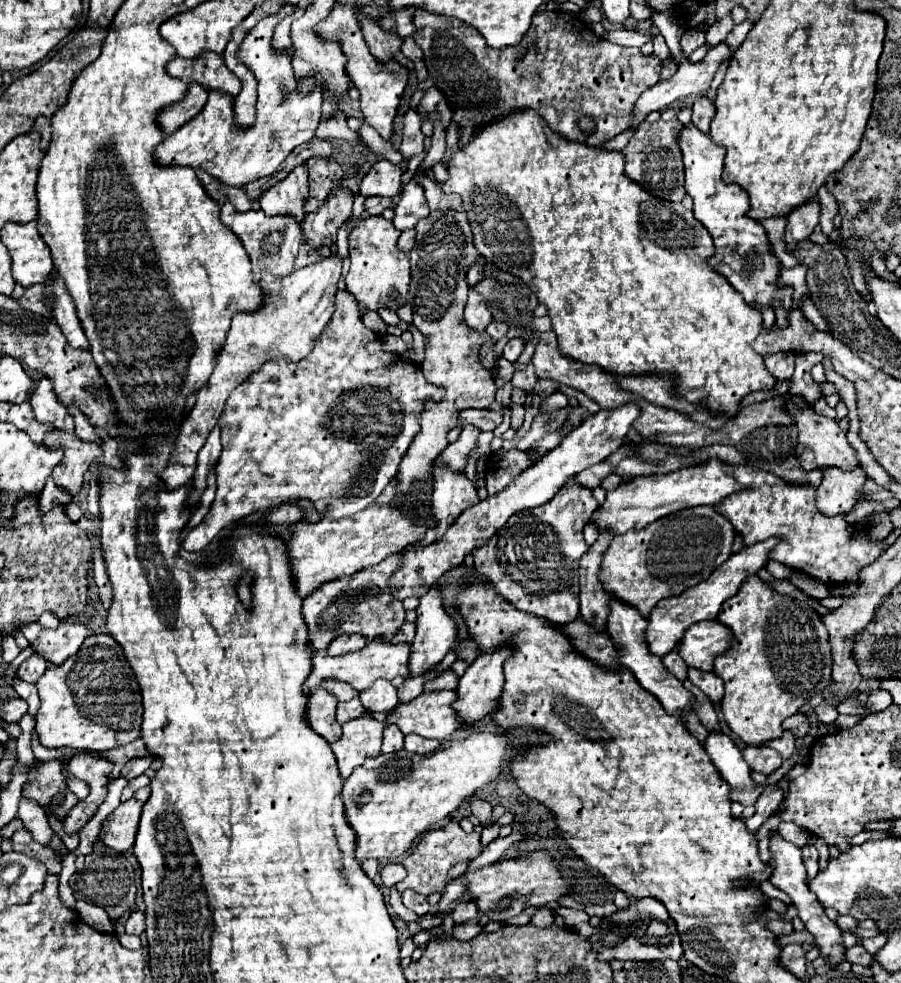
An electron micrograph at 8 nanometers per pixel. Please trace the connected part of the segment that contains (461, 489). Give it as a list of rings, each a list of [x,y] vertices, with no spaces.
[[[434,469],[434,493],[432,507],[436,517],[436,539],[440,539],[448,525],[464,513],[468,507],[476,505],[478,493],[474,483],[464,473],[450,473],[450,469]]]

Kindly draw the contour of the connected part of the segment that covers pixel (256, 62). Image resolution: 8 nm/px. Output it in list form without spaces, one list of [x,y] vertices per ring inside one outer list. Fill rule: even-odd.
[[[288,5],[280,9],[274,17],[258,21],[258,25],[248,33],[240,47],[240,59],[258,79],[258,113],[256,123],[248,129],[234,131],[234,97],[224,93],[210,93],[208,101],[194,117],[194,121],[180,127],[170,137],[166,135],[162,145],[154,151],[158,165],[180,165],[192,169],[204,169],[208,175],[216,177],[222,185],[244,189],[248,183],[274,175],[280,163],[302,143],[314,139],[316,127],[322,117],[322,93],[314,87],[310,95],[298,91],[298,81],[292,71],[292,59],[286,53],[276,53],[270,45],[274,27],[294,11]],[[282,91],[288,91],[284,97]]]

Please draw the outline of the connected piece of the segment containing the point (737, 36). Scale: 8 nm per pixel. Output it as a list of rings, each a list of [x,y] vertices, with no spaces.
[[[746,19],[746,21],[742,21],[740,25],[734,25],[734,29],[728,33],[728,37],[726,37],[726,45],[730,45],[732,47],[732,53],[742,45],[742,41],[746,39],[746,35],[748,35],[748,31],[752,29],[752,23]]]

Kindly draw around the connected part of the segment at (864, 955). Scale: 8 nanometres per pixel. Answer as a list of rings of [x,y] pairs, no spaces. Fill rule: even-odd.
[[[860,943],[846,949],[846,959],[850,963],[858,963],[858,965],[872,965],[872,955]]]

